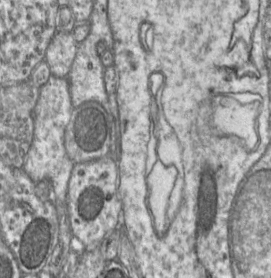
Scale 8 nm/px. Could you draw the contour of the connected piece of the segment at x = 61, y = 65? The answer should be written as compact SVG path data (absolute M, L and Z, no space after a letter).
M57 31L49 43L45 61L53 76L67 78L76 57L78 43L70 32Z

